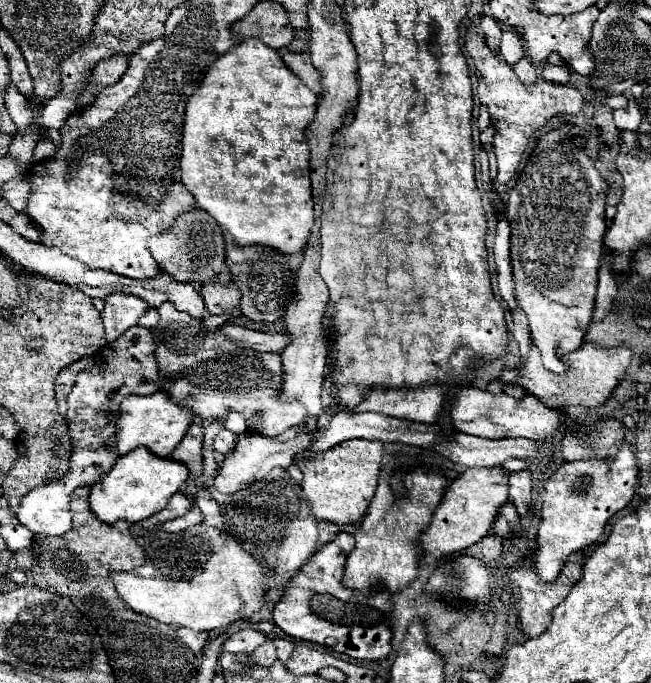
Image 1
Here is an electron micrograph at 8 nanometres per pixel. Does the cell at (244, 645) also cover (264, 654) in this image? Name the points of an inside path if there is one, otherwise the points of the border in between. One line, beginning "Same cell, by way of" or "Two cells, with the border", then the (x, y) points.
Two cells, with the border (249, 657), (253, 654), (255, 647), (258, 647), (265, 640), (266, 636)

